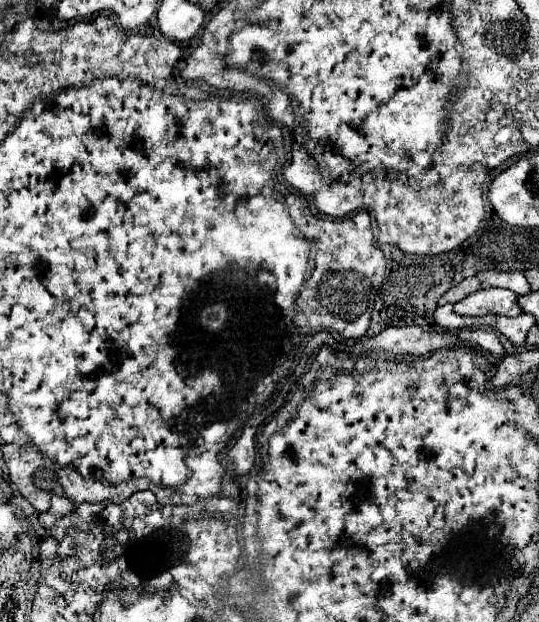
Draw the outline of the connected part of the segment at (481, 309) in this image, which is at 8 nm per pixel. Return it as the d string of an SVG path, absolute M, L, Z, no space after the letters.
M479 289L473 295L457 301L455 305L457 315L507 315L515 317L521 313L517 305L517 295L509 289Z

